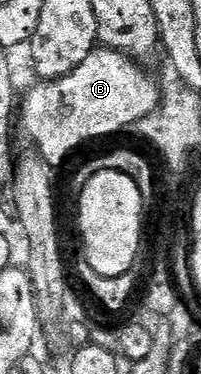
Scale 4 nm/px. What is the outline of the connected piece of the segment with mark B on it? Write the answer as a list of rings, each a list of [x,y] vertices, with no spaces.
[[[94,49],[71,75],[58,81],[41,81],[19,105],[19,129],[33,140],[32,148],[51,167],[73,153],[84,141],[109,137],[128,125],[136,126],[157,111],[162,92],[158,82],[144,73],[142,66],[114,49]]]

